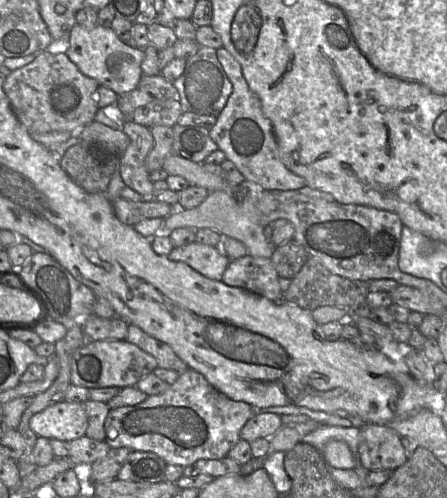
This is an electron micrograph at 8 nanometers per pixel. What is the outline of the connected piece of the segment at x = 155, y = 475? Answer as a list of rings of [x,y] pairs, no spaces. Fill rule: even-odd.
[[[131,451],[117,478],[133,482],[165,481],[167,463],[153,452]]]

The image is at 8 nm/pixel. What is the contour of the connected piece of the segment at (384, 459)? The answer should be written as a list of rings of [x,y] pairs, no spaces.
[[[389,425],[360,428],[357,464],[368,471],[395,470],[407,461],[402,437]]]

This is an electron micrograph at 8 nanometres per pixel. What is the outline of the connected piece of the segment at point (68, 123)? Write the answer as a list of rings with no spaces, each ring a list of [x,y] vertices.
[[[48,51],[38,53],[31,63],[11,71],[3,82],[12,111],[29,133],[70,132],[72,137],[78,137],[80,131],[94,121],[99,109],[99,86],[95,79],[85,76],[66,53]]]

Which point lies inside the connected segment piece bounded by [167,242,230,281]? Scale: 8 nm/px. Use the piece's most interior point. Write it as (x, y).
(210, 261)

